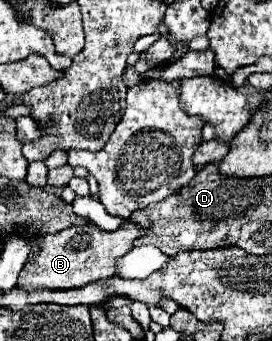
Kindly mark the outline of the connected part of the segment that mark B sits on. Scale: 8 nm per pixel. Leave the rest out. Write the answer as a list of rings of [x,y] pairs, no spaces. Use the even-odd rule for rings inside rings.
[[[124,220],[120,228],[114,232],[106,232],[96,224],[86,224],[86,226],[70,226],[68,230],[56,234],[46,234],[40,238],[42,250],[36,256],[36,260],[24,264],[22,274],[18,278],[18,286],[22,286],[24,290],[38,290],[38,288],[68,290],[76,286],[86,286],[90,282],[96,282],[98,278],[116,276],[116,260],[122,258],[126,252],[130,252],[134,248],[134,240],[144,234],[146,230],[142,230],[142,226],[130,220]]]

